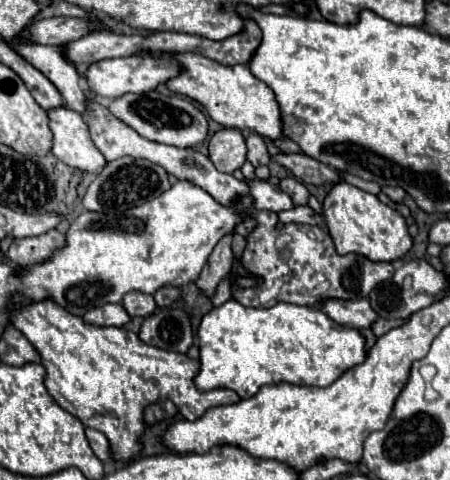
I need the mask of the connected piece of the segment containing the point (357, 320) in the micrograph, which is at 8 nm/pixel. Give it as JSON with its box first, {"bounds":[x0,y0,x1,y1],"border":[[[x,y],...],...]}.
{"bounds":[320,299,378,329],"border":[[[322,299],[320,309],[326,315],[330,315],[330,319],[334,319],[336,323],[350,327],[350,329],[370,327],[378,319],[378,315],[372,311],[368,299],[350,299],[350,301]]]}

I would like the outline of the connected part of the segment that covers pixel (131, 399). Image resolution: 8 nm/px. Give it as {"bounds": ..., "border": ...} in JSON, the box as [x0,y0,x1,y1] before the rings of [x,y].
{"bounds":[12,301,240,463],"border":[[[54,301],[42,303],[26,303],[20,311],[14,311],[12,319],[14,327],[24,333],[24,337],[34,345],[34,349],[42,357],[42,365],[46,367],[46,389],[56,399],[56,403],[78,417],[84,427],[98,429],[106,435],[110,443],[110,455],[118,463],[128,463],[142,451],[140,437],[144,435],[144,409],[152,403],[170,399],[178,407],[180,415],[186,421],[200,419],[210,407],[216,405],[230,405],[238,403],[240,397],[230,389],[212,389],[212,391],[198,391],[194,385],[194,377],[200,371],[200,363],[174,351],[164,351],[140,341],[134,331],[124,327],[94,327],[86,325],[80,317],[70,315]]]}

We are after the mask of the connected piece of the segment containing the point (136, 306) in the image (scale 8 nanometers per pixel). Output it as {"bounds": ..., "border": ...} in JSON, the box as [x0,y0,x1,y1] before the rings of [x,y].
{"bounds":[122,291,156,317],"border":[[[130,291],[126,293],[126,299],[122,299],[122,307],[130,317],[148,317],[154,313],[156,303],[152,295],[140,293],[140,291]]]}

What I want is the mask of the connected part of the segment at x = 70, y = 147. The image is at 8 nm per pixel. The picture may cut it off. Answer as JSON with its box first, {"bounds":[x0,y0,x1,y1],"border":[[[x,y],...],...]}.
{"bounds":[46,107,106,173],"border":[[[52,107],[46,113],[52,131],[52,153],[74,169],[98,173],[106,159],[94,147],[84,117],[68,107]]]}

